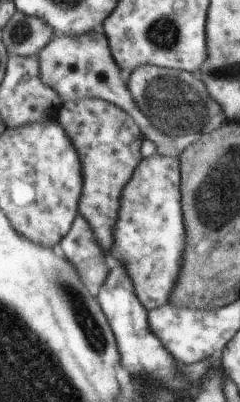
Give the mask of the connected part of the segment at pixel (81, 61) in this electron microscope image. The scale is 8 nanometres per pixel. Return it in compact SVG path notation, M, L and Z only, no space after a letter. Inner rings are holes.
M101 29L91 36L83 37L69 37L59 32L36 56L41 85L53 89L61 104L85 98L100 98L118 106L124 112L131 111L130 106L136 105L125 81L119 75L120 67L113 61Z

